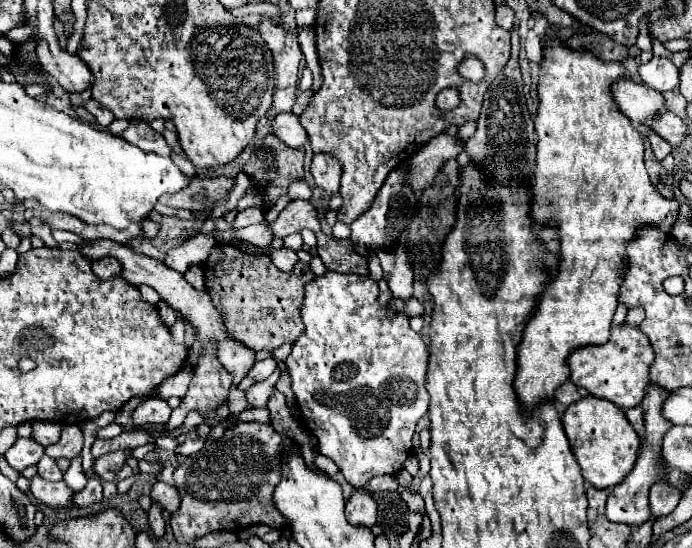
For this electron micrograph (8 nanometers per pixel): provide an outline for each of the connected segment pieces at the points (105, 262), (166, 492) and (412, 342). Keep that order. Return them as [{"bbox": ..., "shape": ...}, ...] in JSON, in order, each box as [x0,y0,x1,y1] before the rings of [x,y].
[{"bbox":[92,256,120,280],"shape":[[[106,256],[106,258],[100,258],[100,260],[94,260],[94,262],[92,262],[92,272],[94,272],[100,280],[104,280],[104,278],[110,278],[110,276],[114,276],[114,274],[120,274],[120,264],[116,262],[116,258]]]},{"bbox":[150,482,180,514],"shape":[[[156,482],[152,492],[150,492],[152,500],[158,500],[162,504],[164,510],[168,510],[170,514],[174,514],[180,506],[180,494],[174,486],[168,486],[166,482]]]},{"bbox":[286,272,428,488],"shape":[[[326,272],[310,280],[300,308],[306,330],[286,358],[292,392],[306,426],[318,440],[318,452],[336,462],[352,488],[362,488],[374,476],[398,474],[412,452],[416,424],[428,412],[424,388],[428,348],[408,326],[406,314],[380,304],[378,294],[378,284],[368,276]]]}]

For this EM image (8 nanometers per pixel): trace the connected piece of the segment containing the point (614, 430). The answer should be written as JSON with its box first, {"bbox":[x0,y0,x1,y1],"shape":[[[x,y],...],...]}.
{"bbox":[562,396,640,488],"shape":[[[586,396],[566,408],[562,414],[562,428],[568,436],[570,448],[576,456],[582,476],[596,488],[612,488],[616,482],[622,482],[636,462],[640,448],[640,436],[630,426],[626,414],[612,404],[610,400]]]}

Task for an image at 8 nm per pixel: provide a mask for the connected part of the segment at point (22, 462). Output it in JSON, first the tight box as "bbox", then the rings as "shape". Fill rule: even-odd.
{"bbox":[4,438,44,472],"shape":[[[21,438],[16,440],[14,450],[10,448],[4,458],[8,460],[8,464],[12,468],[16,468],[18,472],[22,472],[22,468],[38,464],[39,460],[44,455],[44,446],[40,446],[33,438]],[[14,452],[14,458],[12,458]]]}

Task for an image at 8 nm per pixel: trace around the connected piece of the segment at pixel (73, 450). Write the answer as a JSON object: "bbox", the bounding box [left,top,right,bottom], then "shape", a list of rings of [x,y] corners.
{"bbox":[46,424,84,460],"shape":[[[68,424],[68,426],[62,428],[60,442],[56,442],[54,446],[48,446],[46,454],[50,458],[68,458],[68,460],[72,460],[72,458],[80,456],[82,446],[84,446],[82,430],[76,424]]]}

